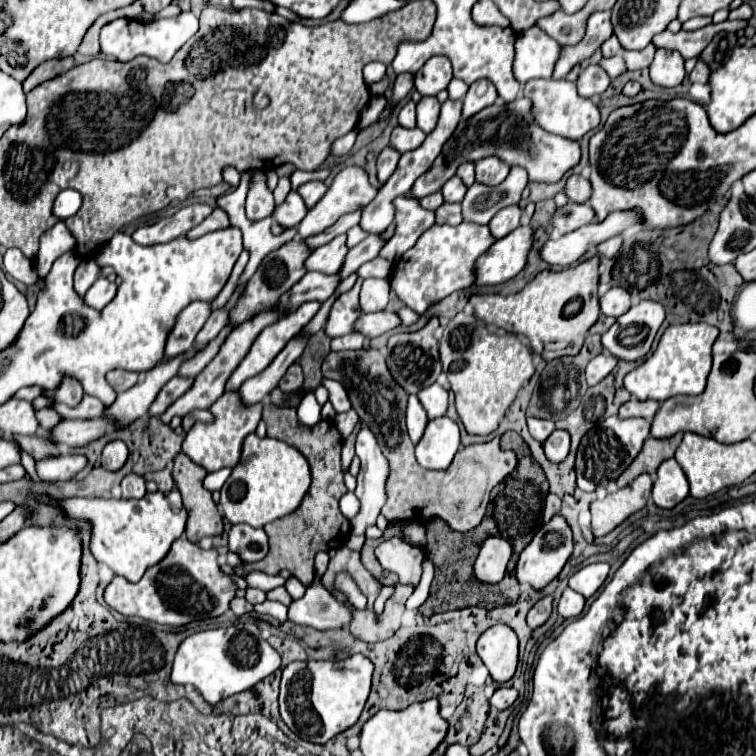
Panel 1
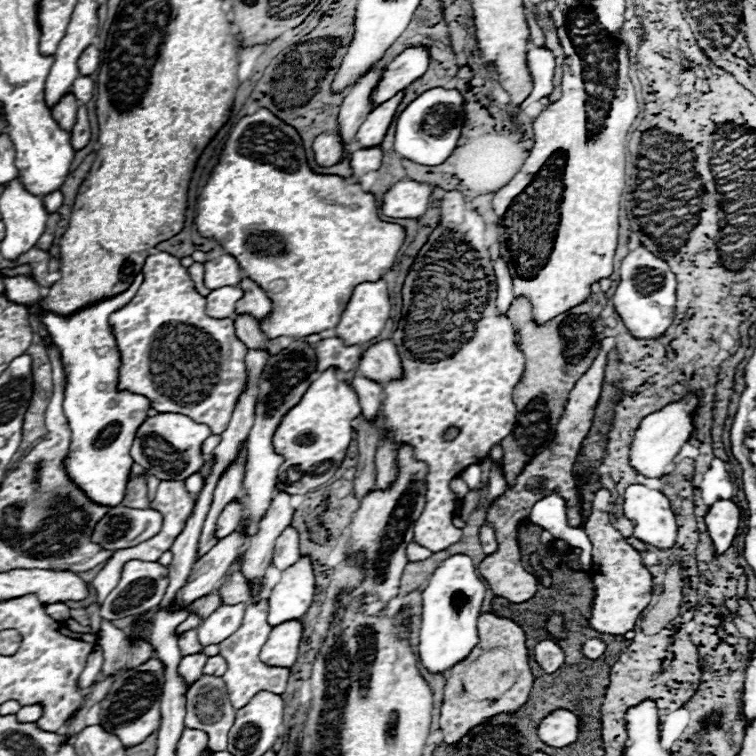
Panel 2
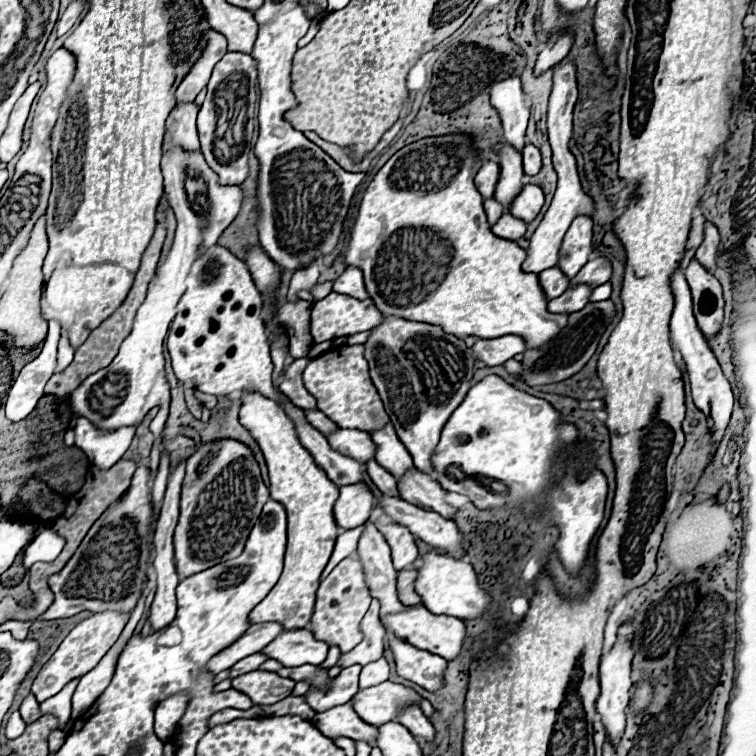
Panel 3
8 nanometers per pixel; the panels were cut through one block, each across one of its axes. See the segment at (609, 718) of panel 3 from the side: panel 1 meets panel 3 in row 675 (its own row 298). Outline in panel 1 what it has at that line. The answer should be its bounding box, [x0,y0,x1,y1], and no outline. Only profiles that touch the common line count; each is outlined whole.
[600,286,630,316]

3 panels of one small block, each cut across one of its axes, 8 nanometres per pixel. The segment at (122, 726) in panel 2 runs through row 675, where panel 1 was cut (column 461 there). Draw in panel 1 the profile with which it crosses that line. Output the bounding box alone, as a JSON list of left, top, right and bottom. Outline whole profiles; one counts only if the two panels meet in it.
[406,98,580,200]

